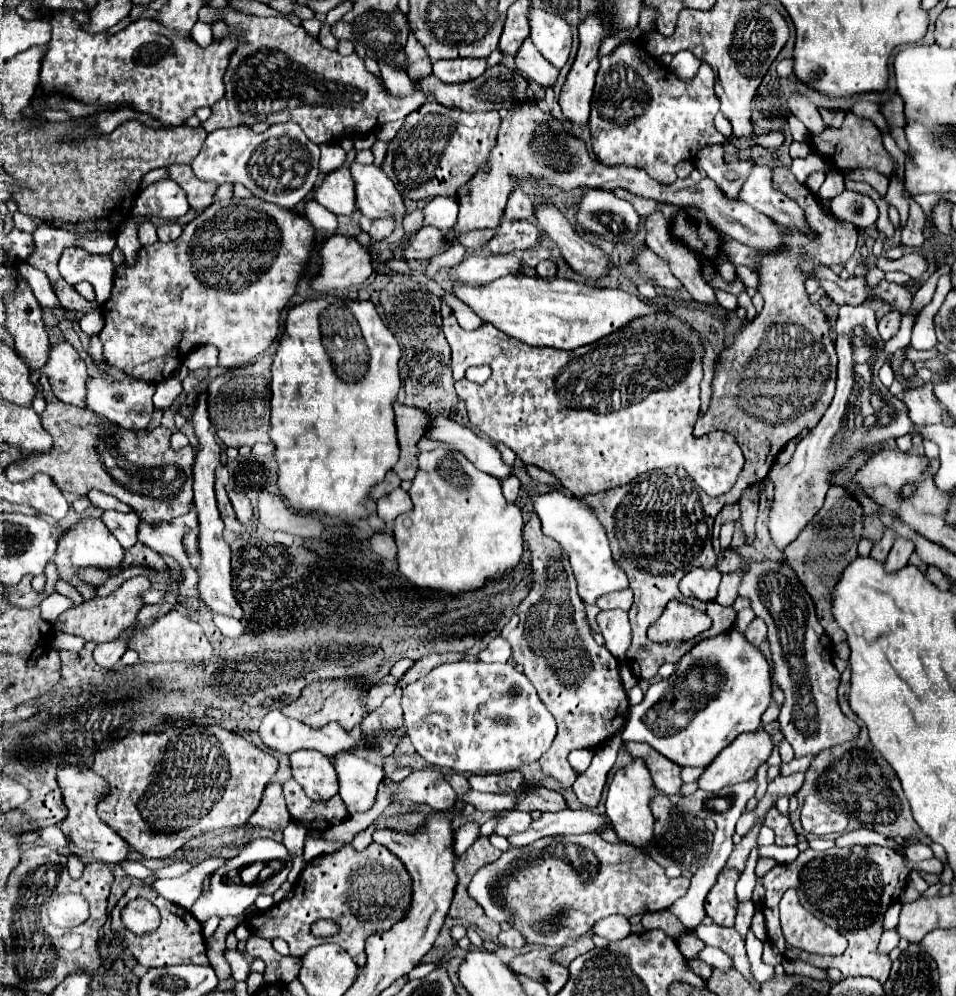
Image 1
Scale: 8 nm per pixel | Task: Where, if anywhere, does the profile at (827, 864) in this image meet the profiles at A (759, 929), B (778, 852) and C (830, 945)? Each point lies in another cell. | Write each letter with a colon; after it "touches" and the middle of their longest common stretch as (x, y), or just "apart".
A: touches (765, 923)
B: touches (790, 861)
C: touches (815, 915)

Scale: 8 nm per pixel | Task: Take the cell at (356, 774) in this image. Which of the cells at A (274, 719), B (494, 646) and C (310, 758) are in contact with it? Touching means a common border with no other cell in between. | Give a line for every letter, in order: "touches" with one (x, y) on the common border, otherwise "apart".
A: touches (347, 750)
B: apart
C: touches (337, 778)

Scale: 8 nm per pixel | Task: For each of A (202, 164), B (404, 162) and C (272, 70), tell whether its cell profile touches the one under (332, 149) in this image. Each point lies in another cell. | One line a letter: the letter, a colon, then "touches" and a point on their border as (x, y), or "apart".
A: touches (318, 164)
B: apart
C: touches (328, 142)

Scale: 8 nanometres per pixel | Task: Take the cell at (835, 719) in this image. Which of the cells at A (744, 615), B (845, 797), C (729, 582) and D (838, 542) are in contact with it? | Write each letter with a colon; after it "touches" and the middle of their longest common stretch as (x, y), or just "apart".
A: touches (753, 611)
B: touches (839, 743)
C: touches (731, 573)
D: touches (811, 598)

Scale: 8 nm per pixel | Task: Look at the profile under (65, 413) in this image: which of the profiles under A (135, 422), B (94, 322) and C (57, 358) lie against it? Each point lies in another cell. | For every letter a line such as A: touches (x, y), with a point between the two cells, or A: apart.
A: touches (114, 422)
B: apart
C: touches (57, 397)

